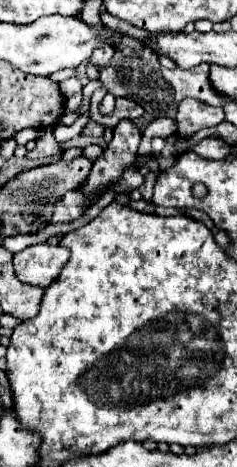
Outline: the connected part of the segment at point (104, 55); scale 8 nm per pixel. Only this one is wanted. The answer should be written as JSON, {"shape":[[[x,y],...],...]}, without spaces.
{"shape":[[[105,44],[100,48],[100,50],[96,50],[93,52],[92,64],[98,68],[98,70],[102,70],[102,66],[106,66],[106,62],[110,62],[110,58],[114,58],[114,52],[112,52],[112,46],[109,44]]]}

